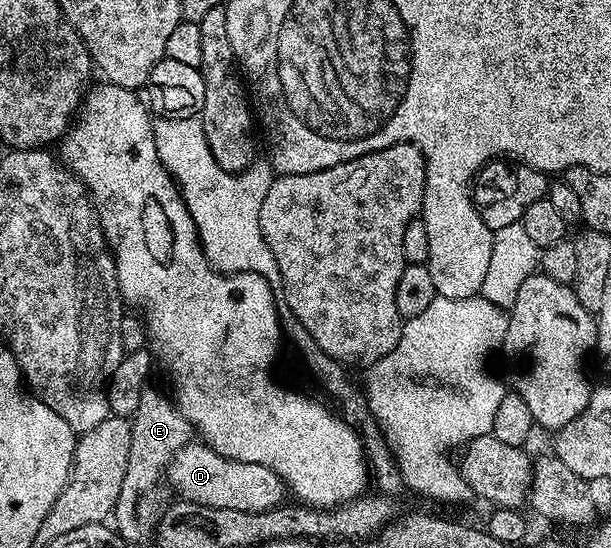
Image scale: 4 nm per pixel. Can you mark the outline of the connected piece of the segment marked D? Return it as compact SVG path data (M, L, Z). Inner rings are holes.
M190 443L174 455L172 461L169 462L167 481L172 492L180 500L199 503L203 507L215 507L216 509L227 507L231 511L258 513L259 511L278 508L287 497L284 481L279 479L279 475L275 475L275 471L271 471L271 467L259 463L243 463L235 459L227 459L215 452L210 445L204 443Z

